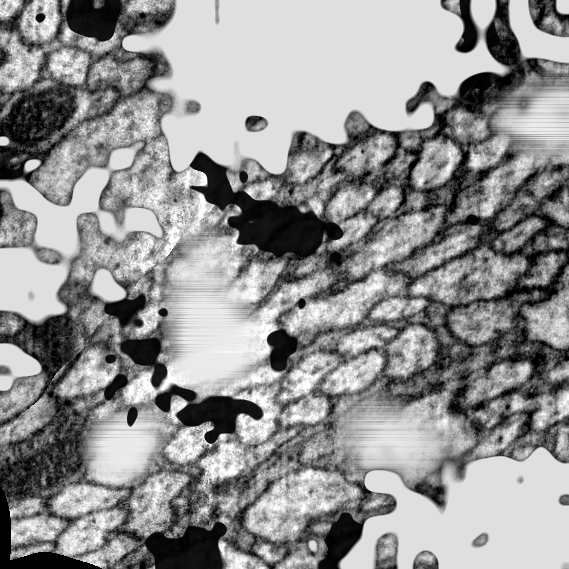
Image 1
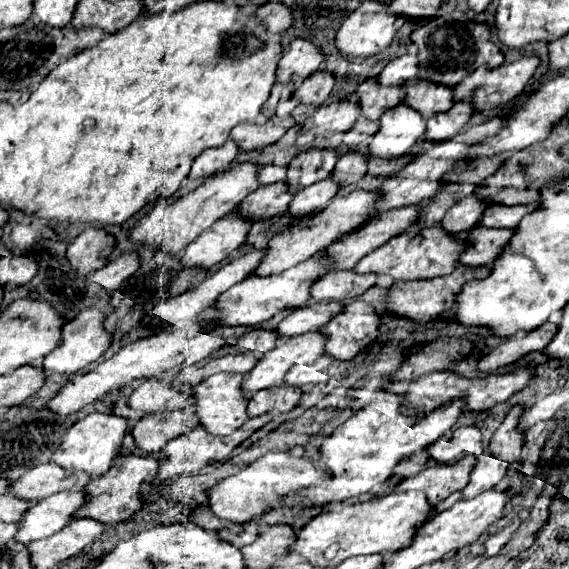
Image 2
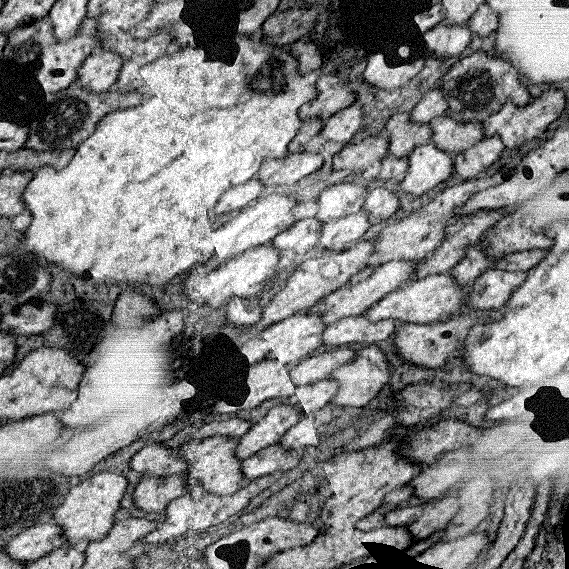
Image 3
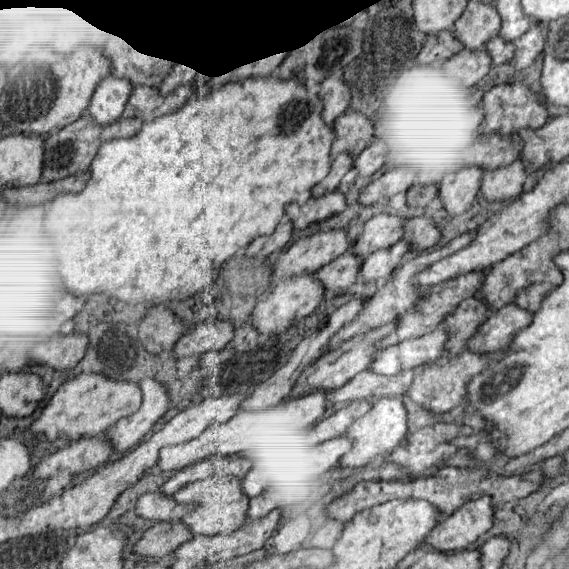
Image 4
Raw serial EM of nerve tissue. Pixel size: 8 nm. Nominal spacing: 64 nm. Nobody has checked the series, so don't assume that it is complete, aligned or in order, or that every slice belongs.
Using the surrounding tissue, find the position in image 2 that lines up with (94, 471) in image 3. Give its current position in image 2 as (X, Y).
(85, 414)

